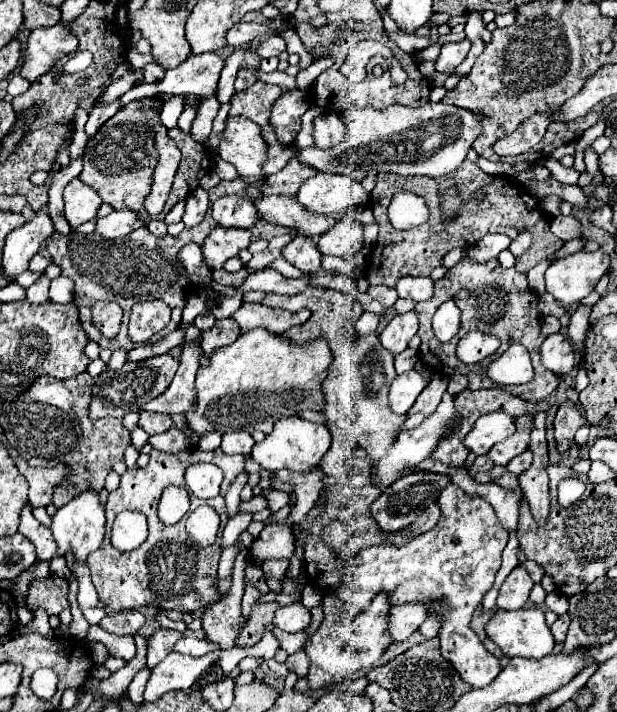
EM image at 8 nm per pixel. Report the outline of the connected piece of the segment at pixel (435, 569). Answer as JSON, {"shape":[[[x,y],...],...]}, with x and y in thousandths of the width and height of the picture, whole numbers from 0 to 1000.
{"shape":[[[729,678],[710,698],[716,723],[703,743],[684,749],[652,768],[609,765],[587,771],[567,785],[561,799],[561,819],[548,833],[564,847],[564,864],[574,867],[600,850],[600,841],[616,830],[639,838],[642,850],[658,844],[716,841],[710,847],[723,872],[713,881],[713,914],[723,928],[736,934],[746,951],[765,965],[794,962],[814,942],[810,926],[797,920],[762,883],[760,874],[780,848],[784,833],[797,824],[810,782],[823,763],[823,746],[810,740],[797,712],[778,701],[755,695],[746,684]]]}

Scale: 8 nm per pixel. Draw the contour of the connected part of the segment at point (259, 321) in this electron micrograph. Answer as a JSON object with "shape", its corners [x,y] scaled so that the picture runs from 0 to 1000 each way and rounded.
{"shape":[[[392,426],[392,431],[376,442],[376,448],[389,456],[392,468],[415,459],[425,459],[441,468],[457,468],[476,456],[489,456],[499,445],[502,445],[499,434],[470,440],[464,434],[441,434],[421,426]]]}

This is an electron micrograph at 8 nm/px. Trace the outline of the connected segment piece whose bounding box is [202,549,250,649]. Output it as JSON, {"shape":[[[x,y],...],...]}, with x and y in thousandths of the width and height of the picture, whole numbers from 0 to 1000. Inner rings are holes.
{"shape":[[[392,771],[379,788],[379,805],[376,805],[376,824],[357,841],[357,847],[340,850],[334,861],[327,864],[331,872],[331,886],[340,900],[357,903],[360,912],[379,909],[382,892],[386,892],[386,878],[392,875],[392,861],[389,861],[389,844],[395,836],[395,799],[405,794],[402,771]]]}

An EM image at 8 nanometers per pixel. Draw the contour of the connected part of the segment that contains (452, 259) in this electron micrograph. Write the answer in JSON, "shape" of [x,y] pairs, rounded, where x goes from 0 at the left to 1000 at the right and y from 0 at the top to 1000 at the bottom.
{"shape":[[[733,350],[733,353],[726,353],[723,358],[720,358],[720,364],[716,364],[716,372],[720,375],[736,375],[746,364],[752,364],[755,361],[755,350]]]}

